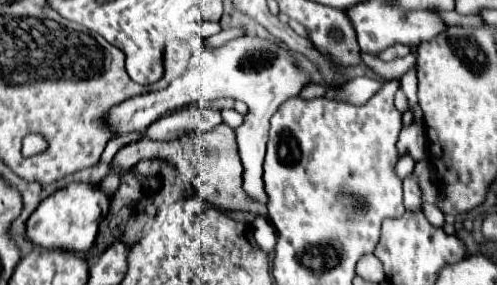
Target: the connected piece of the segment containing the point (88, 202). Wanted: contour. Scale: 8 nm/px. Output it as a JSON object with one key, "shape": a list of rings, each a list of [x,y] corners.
{"shape":[[[71,182],[39,204],[39,208],[27,220],[25,236],[29,242],[41,248],[51,248],[51,250],[65,248],[79,254],[89,252],[97,236],[97,226],[103,220],[103,216],[107,216],[109,212],[109,202],[111,202],[111,196],[105,194],[99,188],[99,184]]]}

